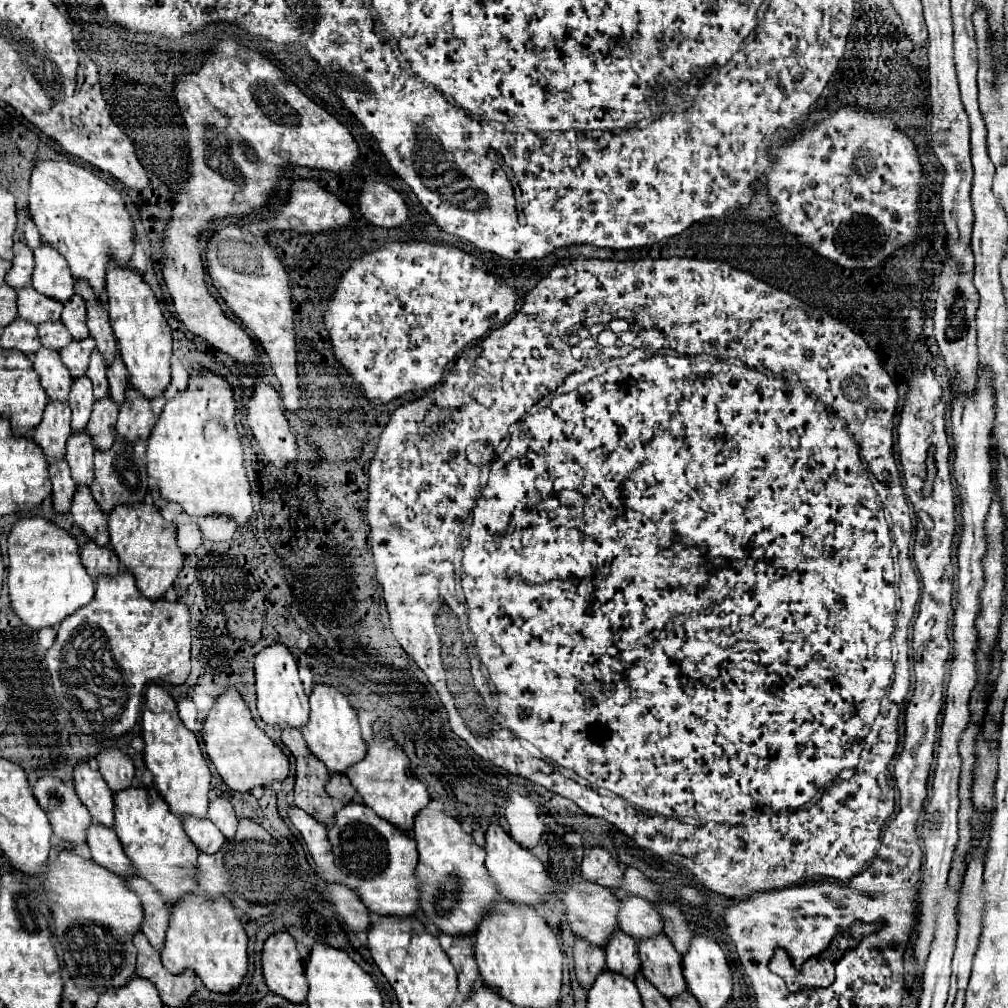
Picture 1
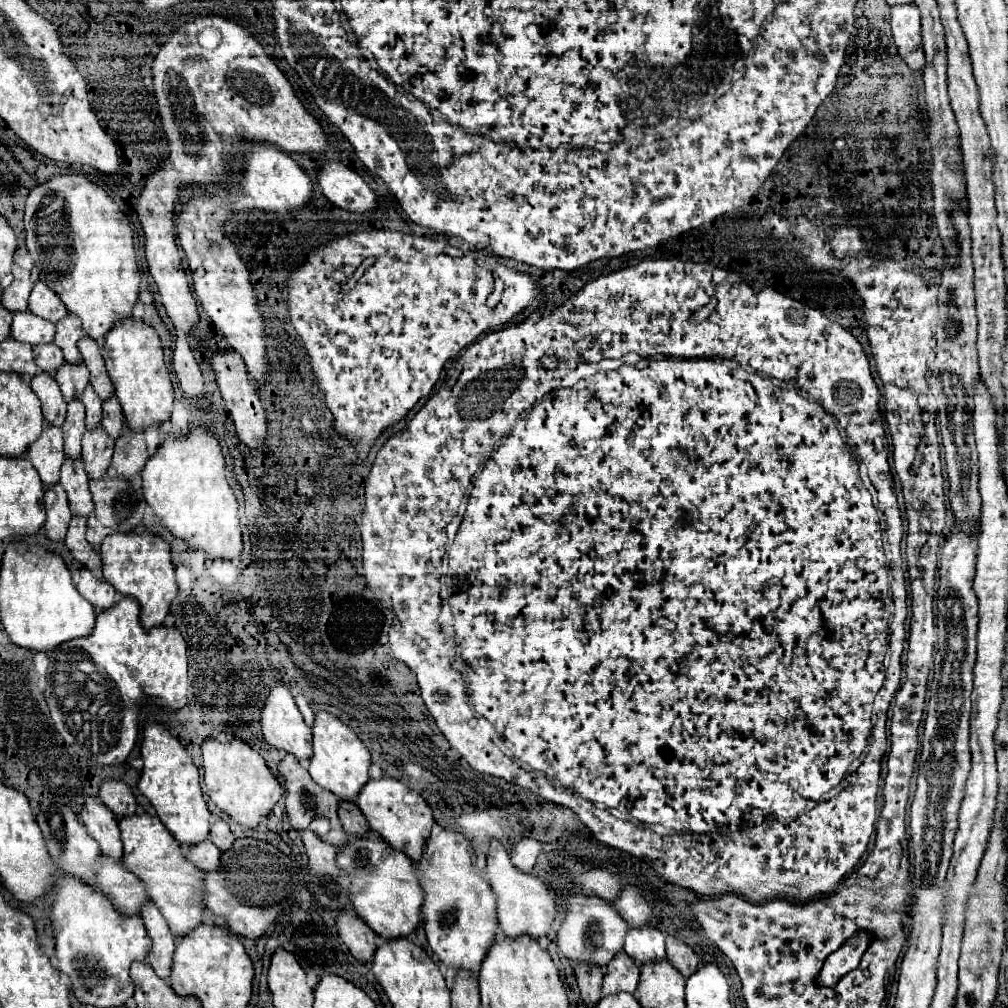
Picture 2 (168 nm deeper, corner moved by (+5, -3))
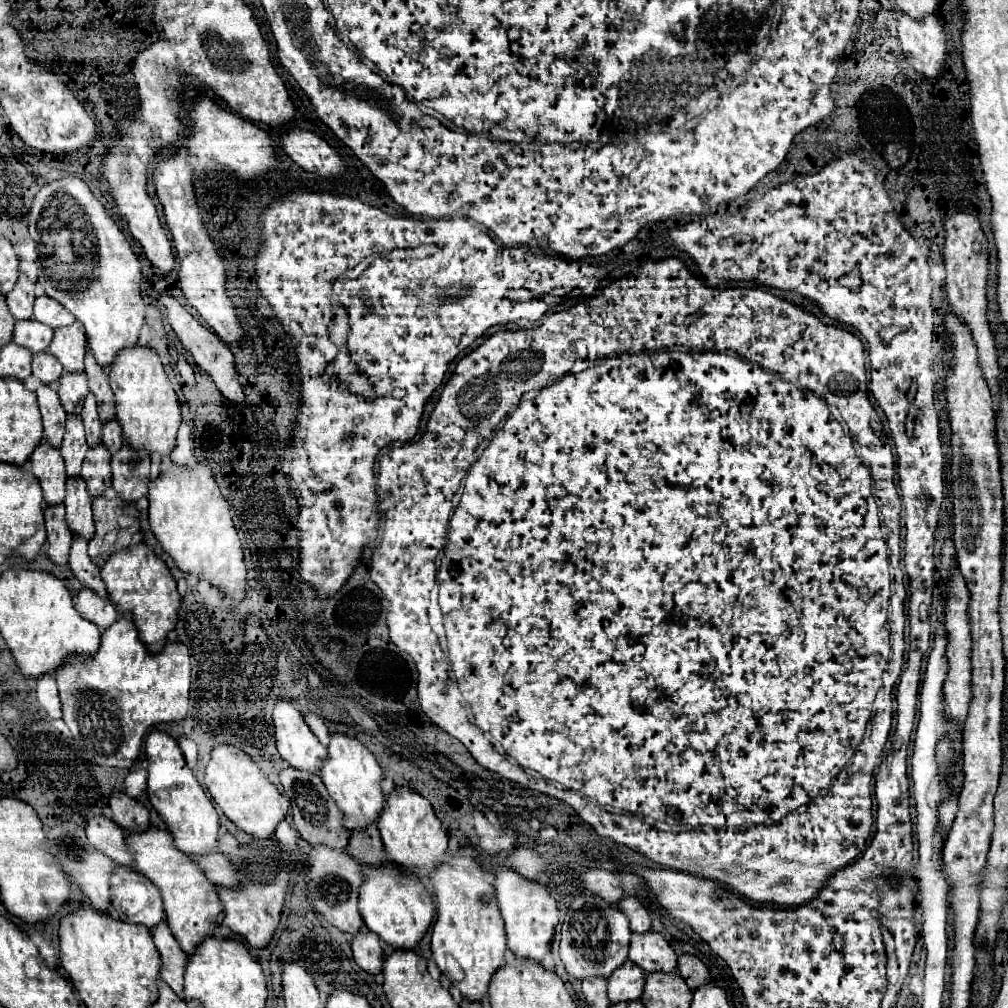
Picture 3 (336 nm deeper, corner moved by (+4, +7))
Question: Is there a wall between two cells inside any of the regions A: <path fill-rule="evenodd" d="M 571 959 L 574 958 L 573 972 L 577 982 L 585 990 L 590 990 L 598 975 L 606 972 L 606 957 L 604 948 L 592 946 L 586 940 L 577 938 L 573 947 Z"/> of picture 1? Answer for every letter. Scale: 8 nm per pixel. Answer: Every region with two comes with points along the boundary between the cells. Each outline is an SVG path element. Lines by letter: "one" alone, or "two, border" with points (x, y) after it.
A: one

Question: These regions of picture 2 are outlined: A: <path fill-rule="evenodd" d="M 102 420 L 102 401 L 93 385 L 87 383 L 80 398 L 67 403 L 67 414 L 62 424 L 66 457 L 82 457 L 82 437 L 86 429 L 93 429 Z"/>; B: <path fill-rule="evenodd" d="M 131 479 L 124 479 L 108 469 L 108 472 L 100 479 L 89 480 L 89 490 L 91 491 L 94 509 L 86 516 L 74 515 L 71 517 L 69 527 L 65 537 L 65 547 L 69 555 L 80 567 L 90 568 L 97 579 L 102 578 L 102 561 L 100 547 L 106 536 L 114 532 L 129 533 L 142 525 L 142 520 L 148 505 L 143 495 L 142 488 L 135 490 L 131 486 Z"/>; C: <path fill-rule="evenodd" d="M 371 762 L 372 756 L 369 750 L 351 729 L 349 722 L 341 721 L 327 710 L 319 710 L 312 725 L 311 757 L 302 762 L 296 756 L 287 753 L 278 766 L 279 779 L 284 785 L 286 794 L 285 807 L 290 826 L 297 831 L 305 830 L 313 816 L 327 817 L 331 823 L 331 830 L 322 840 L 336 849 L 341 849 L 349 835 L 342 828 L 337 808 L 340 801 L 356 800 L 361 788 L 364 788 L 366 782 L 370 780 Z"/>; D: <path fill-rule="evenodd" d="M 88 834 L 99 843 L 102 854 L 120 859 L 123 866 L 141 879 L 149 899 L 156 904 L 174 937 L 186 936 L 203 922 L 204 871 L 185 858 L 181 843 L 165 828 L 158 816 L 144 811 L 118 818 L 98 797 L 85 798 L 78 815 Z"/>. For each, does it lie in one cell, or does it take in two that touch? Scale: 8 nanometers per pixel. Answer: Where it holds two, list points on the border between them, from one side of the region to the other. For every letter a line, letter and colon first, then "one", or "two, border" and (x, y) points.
A: two, border (80, 398), (85, 409), (86, 428)
B: two, border (87, 517), (85, 538), (99, 549)
C: two, border (304, 762), (310, 776), (340, 800)
D: two, border (119, 818), (117, 825), (122, 844), (120, 859)

